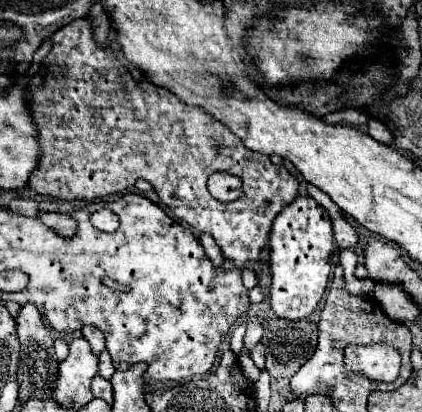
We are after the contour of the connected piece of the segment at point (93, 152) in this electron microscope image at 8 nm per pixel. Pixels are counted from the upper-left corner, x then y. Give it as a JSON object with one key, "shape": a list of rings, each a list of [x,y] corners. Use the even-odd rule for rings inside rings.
{"shape":[[[75,19],[53,33],[51,39],[53,49],[27,89],[29,109],[39,127],[43,151],[41,163],[29,179],[29,187],[43,197],[91,201],[123,193],[133,187],[137,179],[145,179],[155,187],[161,201],[173,209],[177,219],[185,221],[199,233],[209,233],[217,241],[225,259],[231,259],[237,269],[253,269],[257,285],[263,293],[269,293],[271,273],[269,263],[261,261],[261,251],[267,247],[275,217],[297,197],[297,179],[283,165],[273,165],[267,155],[249,151],[227,127],[221,127],[221,123],[201,111],[201,107],[197,109],[181,103],[171,91],[157,87],[147,79],[135,83],[109,49],[103,51],[95,45],[91,23],[87,19]],[[215,171],[225,171],[241,179],[243,195],[237,201],[221,203],[211,197],[207,179]]]}

